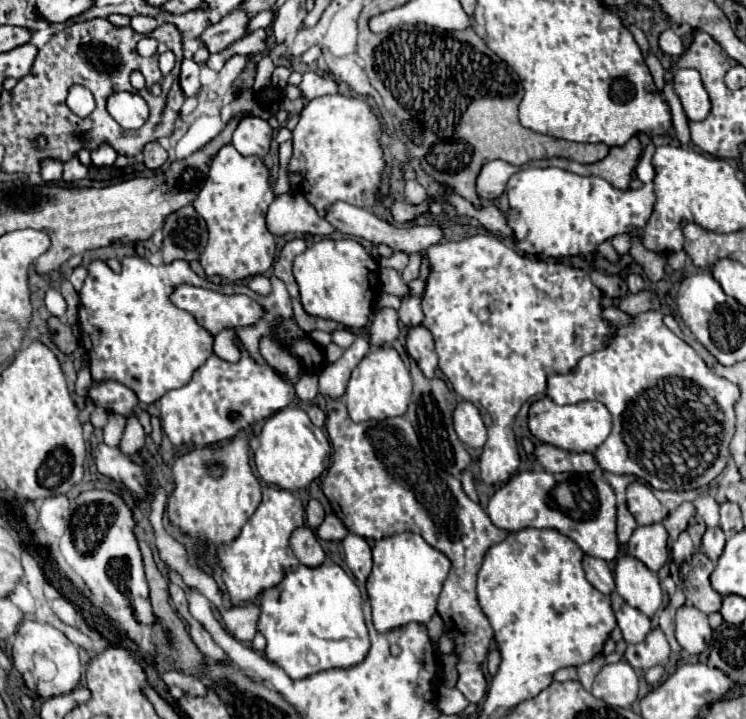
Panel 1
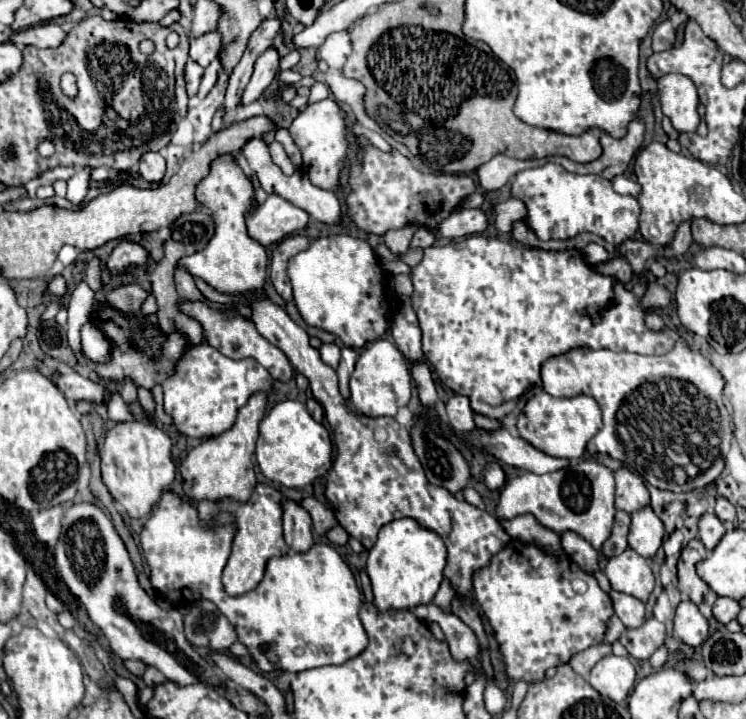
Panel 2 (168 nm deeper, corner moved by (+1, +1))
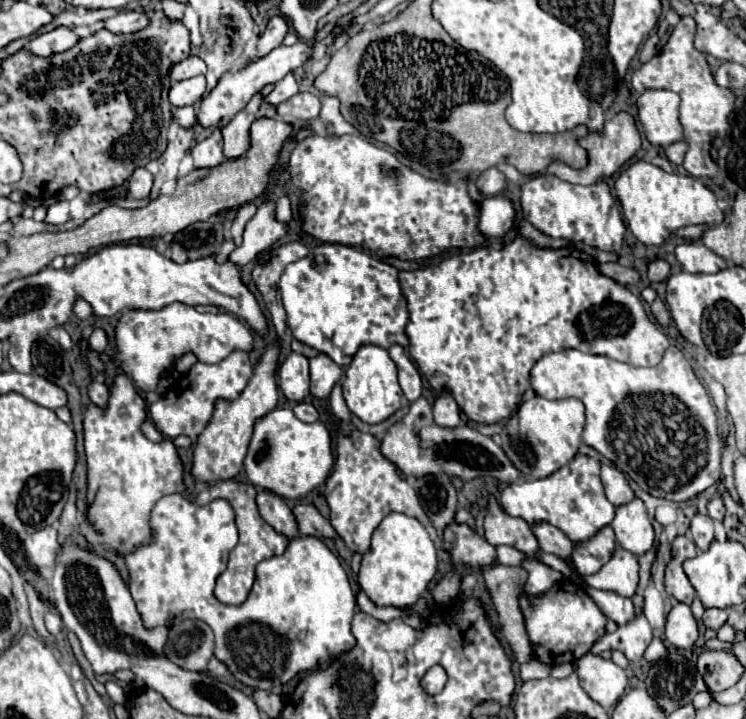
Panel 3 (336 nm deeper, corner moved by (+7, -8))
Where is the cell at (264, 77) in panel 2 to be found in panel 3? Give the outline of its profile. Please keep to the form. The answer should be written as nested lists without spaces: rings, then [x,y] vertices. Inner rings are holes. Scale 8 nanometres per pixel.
[[[257,92],[249,100],[249,104],[241,112],[237,112],[233,120],[223,128],[223,140],[225,140],[223,152],[227,158],[241,156],[249,148],[249,126],[253,124],[261,102],[263,102],[263,96],[261,92]]]

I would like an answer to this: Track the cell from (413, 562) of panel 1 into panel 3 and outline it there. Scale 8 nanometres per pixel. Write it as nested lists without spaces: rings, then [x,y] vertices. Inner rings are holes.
[[[391,512],[375,528],[371,548],[363,554],[357,580],[361,590],[377,606],[409,608],[425,594],[435,574],[437,574],[437,548],[427,528],[407,514]]]

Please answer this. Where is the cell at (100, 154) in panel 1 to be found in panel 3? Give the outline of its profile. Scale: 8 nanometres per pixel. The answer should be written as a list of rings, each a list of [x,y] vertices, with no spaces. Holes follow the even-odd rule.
[[[57,200],[55,204],[49,206],[45,222],[49,224],[65,224],[69,220],[69,202],[67,200]]]

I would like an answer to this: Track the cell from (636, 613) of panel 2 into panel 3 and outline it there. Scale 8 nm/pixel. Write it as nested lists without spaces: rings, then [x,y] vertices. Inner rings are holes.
[[[589,588],[587,592],[595,600],[595,604],[601,608],[601,612],[609,620],[617,622],[619,626],[623,626],[635,618],[635,608],[629,598],[621,598],[613,592],[603,592],[603,590],[595,590],[595,588]]]

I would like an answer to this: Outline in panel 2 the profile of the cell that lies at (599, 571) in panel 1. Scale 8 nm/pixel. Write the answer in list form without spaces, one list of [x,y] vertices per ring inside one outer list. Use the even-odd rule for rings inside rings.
[[[573,531],[561,533],[561,545],[563,545],[567,557],[571,561],[575,561],[587,573],[593,573],[593,571],[599,569],[597,567],[599,553],[593,549],[593,545],[589,541],[585,541],[583,537],[579,537],[577,533],[573,533]]]

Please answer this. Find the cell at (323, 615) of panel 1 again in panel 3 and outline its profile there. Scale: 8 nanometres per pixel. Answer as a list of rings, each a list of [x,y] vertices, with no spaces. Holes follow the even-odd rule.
[[[181,494],[163,496],[151,512],[149,526],[153,542],[139,544],[125,556],[129,590],[137,610],[143,616],[143,624],[153,628],[159,624],[169,624],[171,618],[201,618],[213,628],[215,656],[225,662],[233,676],[245,686],[271,690],[277,684],[293,680],[301,672],[315,670],[317,666],[325,668],[333,656],[355,646],[355,638],[351,634],[355,596],[339,558],[319,538],[293,538],[283,556],[259,562],[251,596],[241,606],[227,606],[221,604],[213,594],[215,580],[226,569],[229,553],[238,543],[238,530],[227,500],[213,500],[207,506],[197,506]]]

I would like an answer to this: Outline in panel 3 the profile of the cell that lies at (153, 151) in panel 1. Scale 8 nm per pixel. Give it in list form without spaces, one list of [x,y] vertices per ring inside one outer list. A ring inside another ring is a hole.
[[[139,166],[135,168],[135,172],[129,178],[129,192],[133,198],[147,198],[153,186],[153,176],[147,168]]]

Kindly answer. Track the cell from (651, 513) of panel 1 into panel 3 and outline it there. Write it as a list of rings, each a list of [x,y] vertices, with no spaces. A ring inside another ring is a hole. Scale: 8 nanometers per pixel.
[[[603,464],[601,466],[601,480],[603,480],[603,486],[605,486],[607,500],[613,506],[623,506],[623,504],[627,504],[635,498],[629,482],[625,480],[625,476],[615,466]]]

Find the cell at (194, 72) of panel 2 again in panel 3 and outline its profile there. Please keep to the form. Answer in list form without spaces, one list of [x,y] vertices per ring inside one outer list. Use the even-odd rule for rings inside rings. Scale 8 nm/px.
[[[195,76],[175,82],[169,92],[169,100],[173,106],[189,106],[199,102],[203,98],[203,92],[205,92],[205,76]]]

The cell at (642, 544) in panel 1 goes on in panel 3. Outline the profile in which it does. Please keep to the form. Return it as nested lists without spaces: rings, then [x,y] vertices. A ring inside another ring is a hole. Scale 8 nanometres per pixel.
[[[635,498],[631,504],[623,504],[615,510],[615,520],[611,522],[617,544],[635,556],[641,556],[653,548],[655,530],[647,518],[645,504]]]

